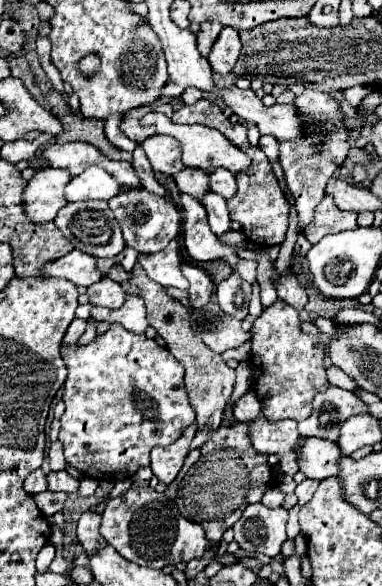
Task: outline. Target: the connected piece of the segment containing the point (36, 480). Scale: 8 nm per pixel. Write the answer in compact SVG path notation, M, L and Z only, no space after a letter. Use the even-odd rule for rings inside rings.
M36 469L28 475L28 479L24 481L24 491L28 491L28 493L46 491L46 475L42 469Z

